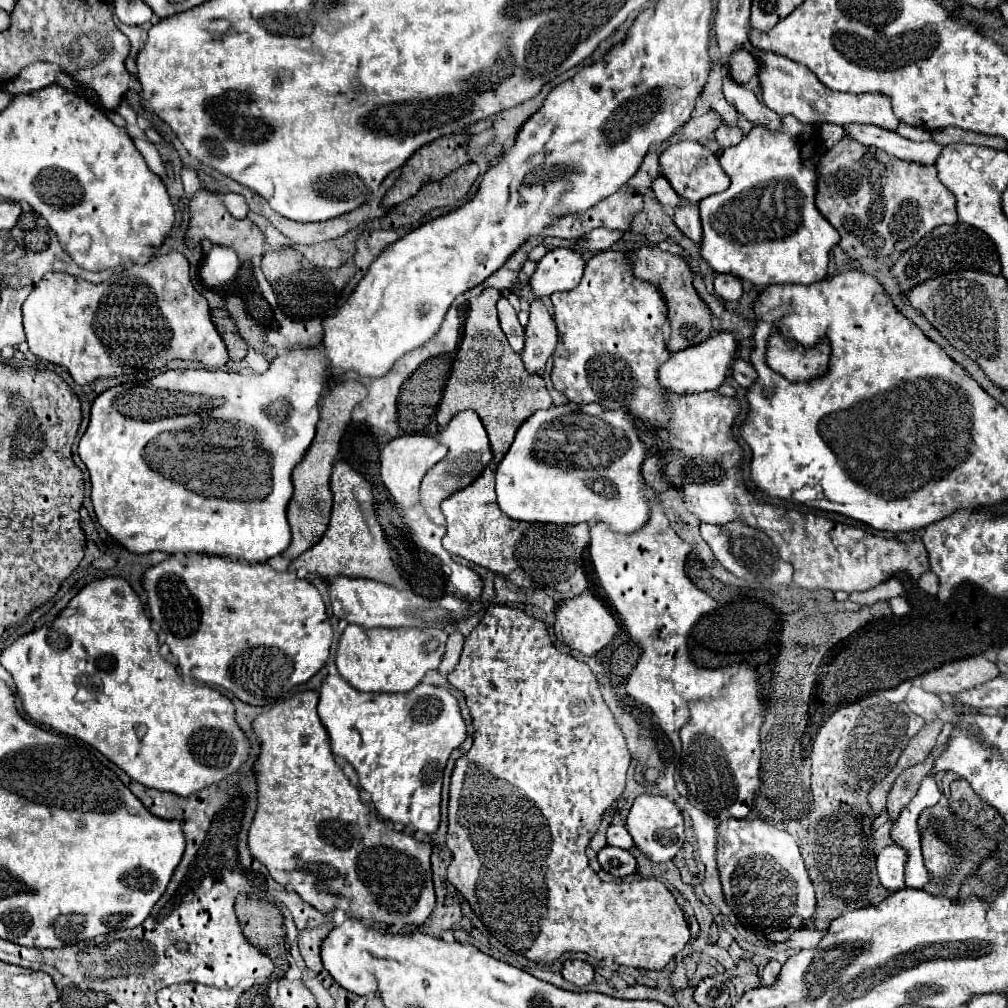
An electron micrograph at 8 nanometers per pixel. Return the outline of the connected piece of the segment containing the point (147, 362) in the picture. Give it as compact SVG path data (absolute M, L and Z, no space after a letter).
M178 252L156 256L142 266L136 264L132 270L118 272L102 284L92 284L66 272L48 272L36 290L26 298L22 314L30 350L46 362L64 366L78 384L156 370L176 358L196 360L206 368L218 368L228 362L226 346L210 320L210 306L192 286L190 264Z

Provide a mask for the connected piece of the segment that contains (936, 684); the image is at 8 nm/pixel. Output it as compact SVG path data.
M972 656L966 660L956 660L944 664L922 676L922 688L934 694L960 694L970 688L982 686L1000 676L994 662L984 656Z

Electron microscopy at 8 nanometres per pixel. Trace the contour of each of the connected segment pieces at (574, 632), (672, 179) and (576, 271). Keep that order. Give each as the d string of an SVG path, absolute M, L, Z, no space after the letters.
M582 592L580 596L566 598L564 602L558 602L554 614L556 614L556 622L554 622L554 634L556 634L556 638L562 644L566 644L572 650L578 650L578 652L582 652L586 656L594 656L618 632L618 620L590 592Z
M676 142L668 146L660 154L660 170L662 170L662 176L676 190L676 194L688 202L700 202L702 198L724 192L730 186L726 172L720 170L718 158L698 142Z
M554 248L540 262L530 278L536 298L550 296L558 290L572 290L578 286L584 270L584 258L570 248Z

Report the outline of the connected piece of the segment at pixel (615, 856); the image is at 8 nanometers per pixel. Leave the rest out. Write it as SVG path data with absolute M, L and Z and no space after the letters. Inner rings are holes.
M604 846L598 852L598 862L600 862L602 870L606 870L608 874L618 876L618 878L634 874L634 870L636 870L634 856L628 850L614 848L614 846Z

